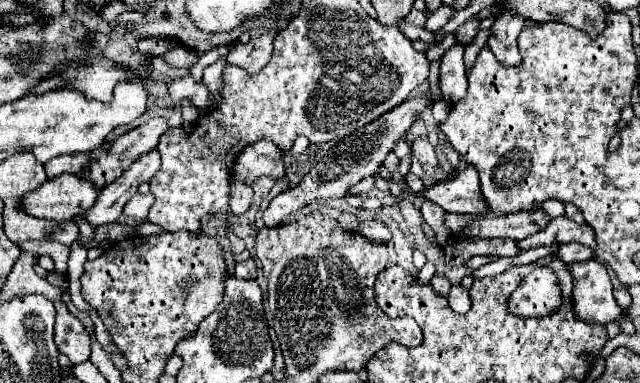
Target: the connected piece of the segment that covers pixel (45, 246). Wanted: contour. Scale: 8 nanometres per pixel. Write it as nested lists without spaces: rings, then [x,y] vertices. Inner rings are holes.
[[[28,240],[24,244],[18,244],[22,251],[26,251],[38,256],[48,254],[54,260],[55,272],[57,274],[67,274],[67,260],[71,251],[69,246],[65,246],[57,241],[51,240]]]

